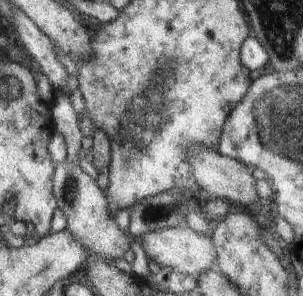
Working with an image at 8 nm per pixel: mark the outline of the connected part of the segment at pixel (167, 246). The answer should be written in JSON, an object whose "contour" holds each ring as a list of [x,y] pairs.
{"contour":[[[188,224],[178,228],[154,230],[143,235],[144,252],[146,256],[155,261],[162,268],[169,268],[182,274],[197,277],[206,270],[215,268],[215,251],[213,240],[210,237],[197,233]]]}

